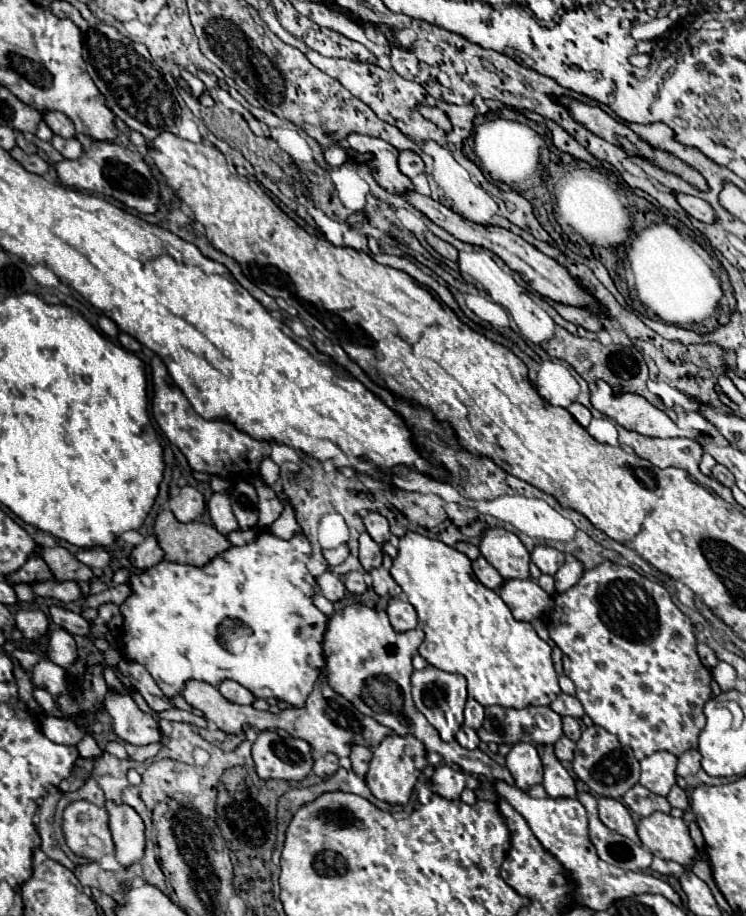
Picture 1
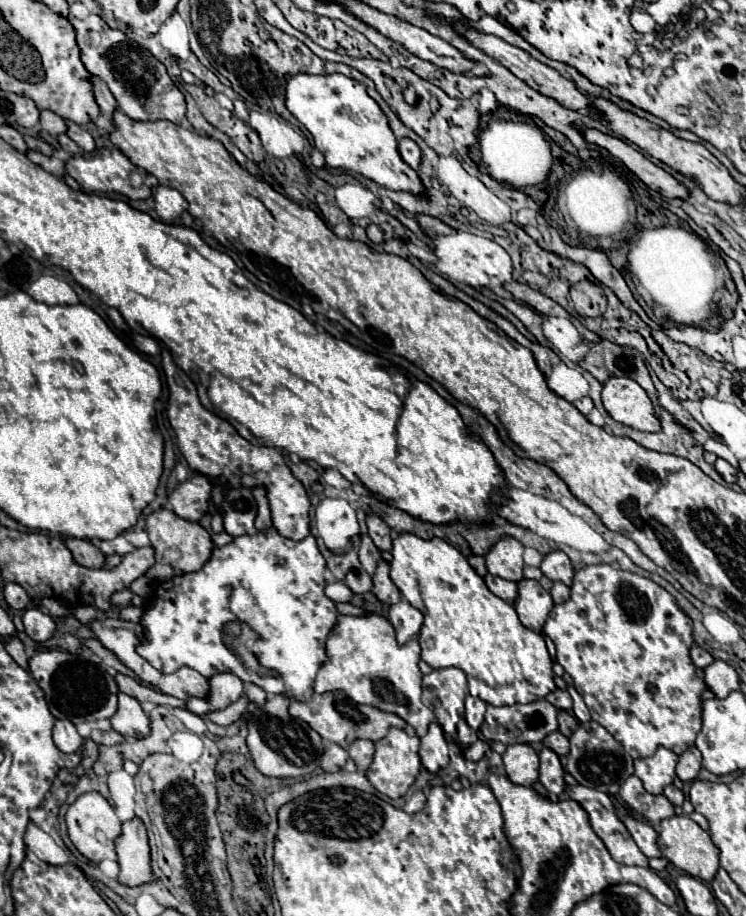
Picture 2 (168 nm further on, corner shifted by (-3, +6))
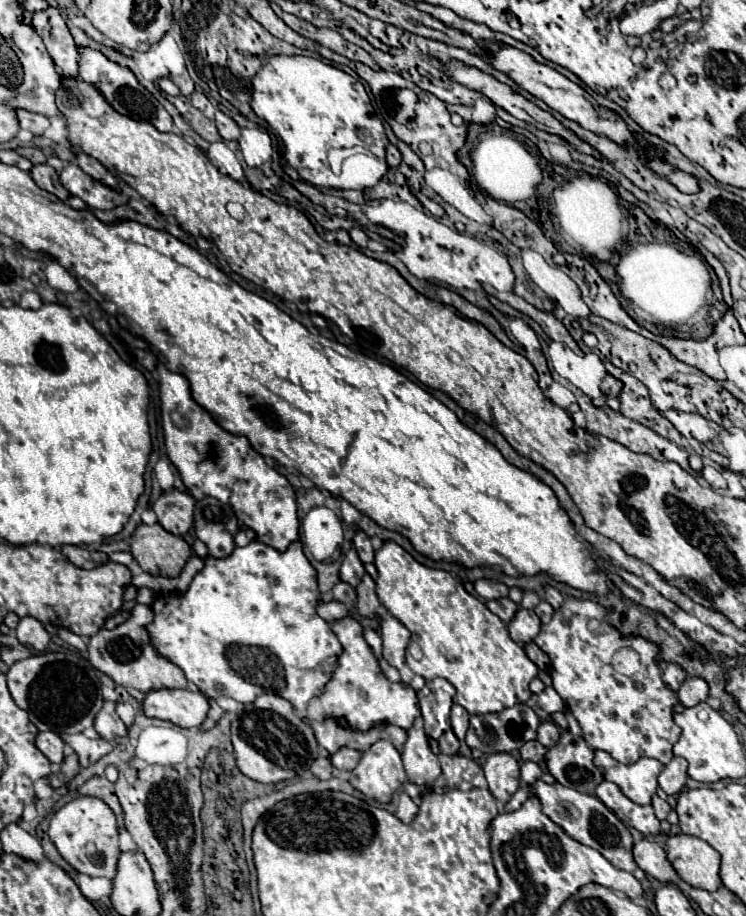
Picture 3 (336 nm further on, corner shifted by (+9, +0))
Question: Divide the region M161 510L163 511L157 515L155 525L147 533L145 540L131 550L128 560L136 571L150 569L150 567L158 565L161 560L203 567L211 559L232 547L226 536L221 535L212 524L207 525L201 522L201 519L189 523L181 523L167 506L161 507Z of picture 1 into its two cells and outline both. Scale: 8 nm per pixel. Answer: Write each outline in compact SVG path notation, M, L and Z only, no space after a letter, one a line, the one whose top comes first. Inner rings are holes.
M167 506L161 507L161 510L163 511L157 515L155 525L153 525L153 529L150 529L150 533L155 535L157 542L159 542L159 547L163 549L165 561L203 567L211 559L232 547L226 536L221 535L212 524L207 525L201 522L201 519L189 523L181 523Z
M150 532L147 533L145 540L140 545L132 548L130 554L128 560L136 571L150 569L164 560L164 551L159 547L155 535Z

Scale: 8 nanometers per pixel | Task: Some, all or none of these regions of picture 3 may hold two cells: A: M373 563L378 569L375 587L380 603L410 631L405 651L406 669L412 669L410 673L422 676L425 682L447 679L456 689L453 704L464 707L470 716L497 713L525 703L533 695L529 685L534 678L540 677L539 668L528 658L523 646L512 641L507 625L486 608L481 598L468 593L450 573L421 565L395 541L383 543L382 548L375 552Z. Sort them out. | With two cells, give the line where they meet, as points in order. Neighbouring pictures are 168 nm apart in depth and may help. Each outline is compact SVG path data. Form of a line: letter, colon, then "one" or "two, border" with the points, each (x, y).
A: one

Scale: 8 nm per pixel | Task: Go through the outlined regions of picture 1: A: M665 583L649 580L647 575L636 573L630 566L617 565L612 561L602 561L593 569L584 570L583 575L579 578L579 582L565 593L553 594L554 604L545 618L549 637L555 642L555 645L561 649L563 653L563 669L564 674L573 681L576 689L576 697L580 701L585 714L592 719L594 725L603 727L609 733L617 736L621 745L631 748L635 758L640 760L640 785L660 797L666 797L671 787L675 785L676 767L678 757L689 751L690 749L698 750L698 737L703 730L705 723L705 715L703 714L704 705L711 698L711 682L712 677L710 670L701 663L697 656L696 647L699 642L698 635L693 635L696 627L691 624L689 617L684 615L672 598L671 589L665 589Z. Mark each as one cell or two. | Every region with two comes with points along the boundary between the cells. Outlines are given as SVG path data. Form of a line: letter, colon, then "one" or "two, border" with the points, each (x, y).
A: two, border (677, 757), (666, 750), (656, 750), (640, 760)

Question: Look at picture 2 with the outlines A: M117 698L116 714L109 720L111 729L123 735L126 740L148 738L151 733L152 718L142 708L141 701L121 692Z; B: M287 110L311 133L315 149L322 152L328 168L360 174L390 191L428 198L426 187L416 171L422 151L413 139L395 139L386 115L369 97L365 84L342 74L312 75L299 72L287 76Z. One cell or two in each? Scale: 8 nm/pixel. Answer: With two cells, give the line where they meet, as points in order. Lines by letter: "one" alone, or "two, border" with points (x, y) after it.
A: one
B: two, border (397, 141), (397, 151), (400, 156), (416, 170)

